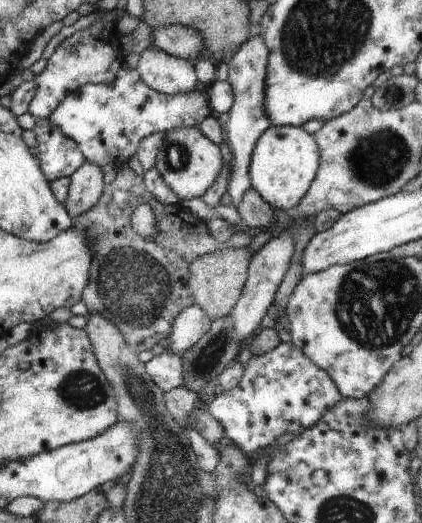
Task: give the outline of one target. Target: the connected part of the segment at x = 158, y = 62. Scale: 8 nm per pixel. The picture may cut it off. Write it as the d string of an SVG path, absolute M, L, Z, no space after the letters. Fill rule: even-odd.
M155 46L140 52L136 69L149 88L167 96L189 94L199 82L194 62L167 54Z

